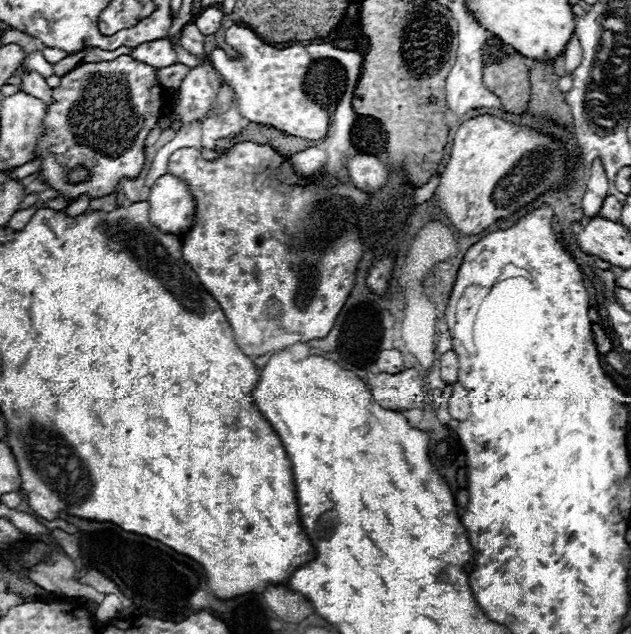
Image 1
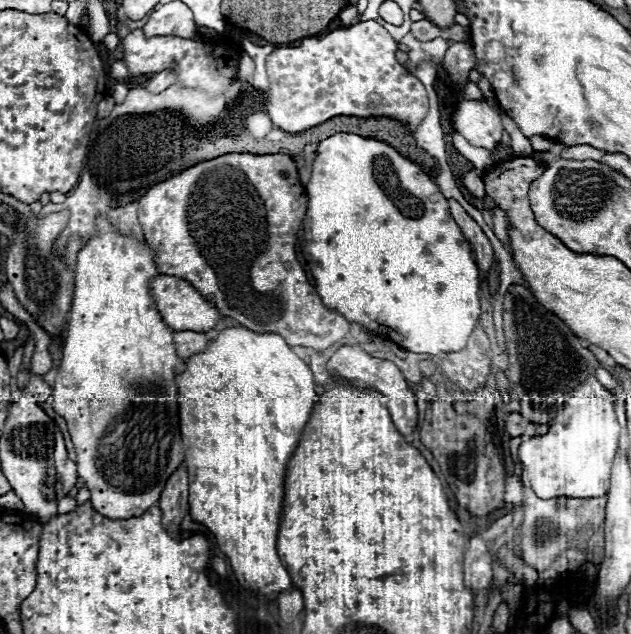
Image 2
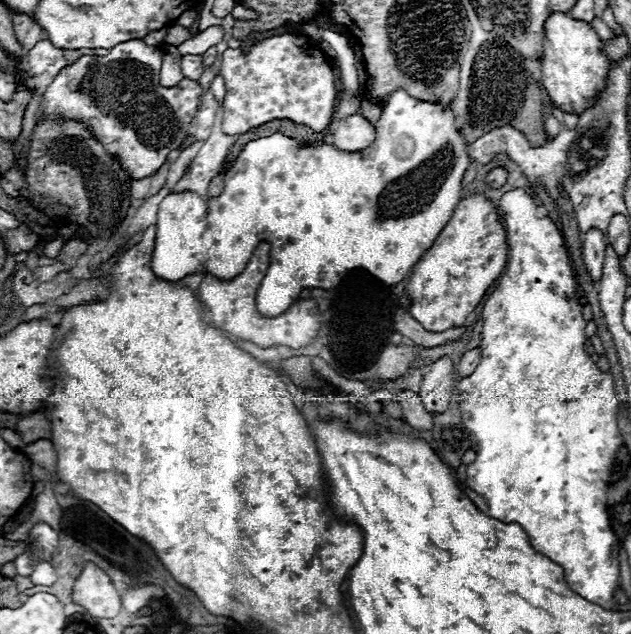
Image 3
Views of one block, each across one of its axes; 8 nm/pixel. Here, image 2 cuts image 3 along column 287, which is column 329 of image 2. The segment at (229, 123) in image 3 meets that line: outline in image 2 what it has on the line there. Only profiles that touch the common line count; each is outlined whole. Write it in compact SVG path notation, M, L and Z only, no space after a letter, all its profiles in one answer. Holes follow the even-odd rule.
M376 20L330 32L322 40L304 38L298 48L276 48L266 58L270 80L266 112L276 128L290 134L348 114L392 118L404 124L406 132L416 134L426 118L428 98L422 82L398 64L396 50L394 38Z

